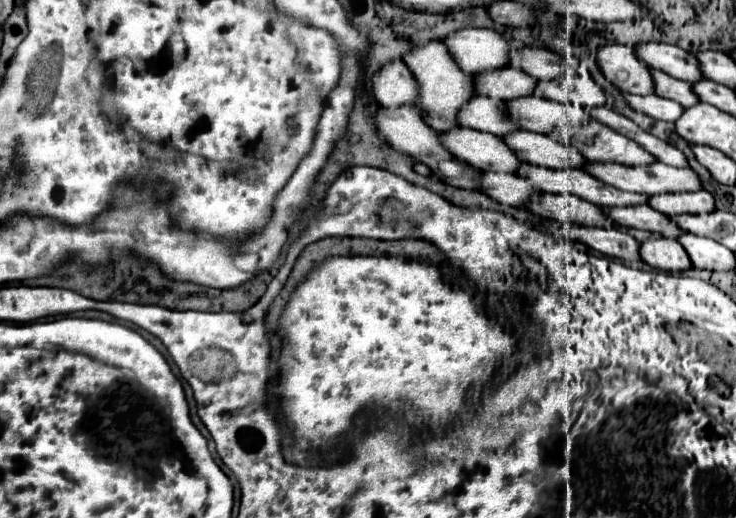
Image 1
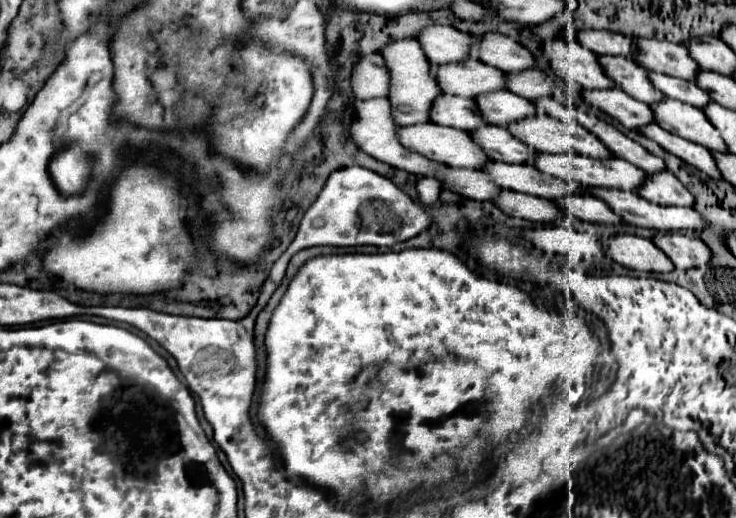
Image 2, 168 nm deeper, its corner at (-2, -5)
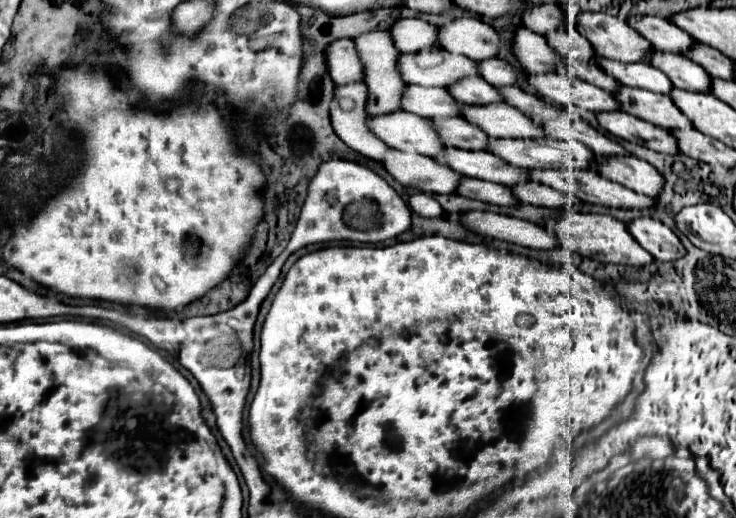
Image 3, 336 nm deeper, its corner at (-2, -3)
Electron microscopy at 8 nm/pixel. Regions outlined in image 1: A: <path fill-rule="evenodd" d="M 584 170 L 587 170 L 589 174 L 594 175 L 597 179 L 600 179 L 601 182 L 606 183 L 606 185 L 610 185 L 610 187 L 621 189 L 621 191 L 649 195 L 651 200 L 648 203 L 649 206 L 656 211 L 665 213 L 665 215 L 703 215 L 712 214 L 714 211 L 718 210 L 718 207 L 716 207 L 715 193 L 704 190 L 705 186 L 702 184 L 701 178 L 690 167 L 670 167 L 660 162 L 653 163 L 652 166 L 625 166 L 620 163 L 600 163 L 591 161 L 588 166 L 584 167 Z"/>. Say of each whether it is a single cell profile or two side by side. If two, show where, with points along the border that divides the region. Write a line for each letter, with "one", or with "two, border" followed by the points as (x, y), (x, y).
A: two, border (703, 190), (694, 190), (687, 193), (661, 193), (649, 197)

